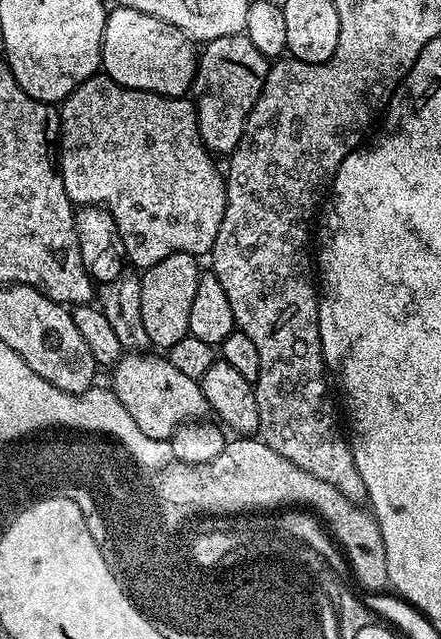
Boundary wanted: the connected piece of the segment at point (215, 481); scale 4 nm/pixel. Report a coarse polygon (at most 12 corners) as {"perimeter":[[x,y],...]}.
{"perimeter":[[236,436],[195,489],[207,514],[283,511],[321,518],[360,590],[388,588],[370,508]]}

